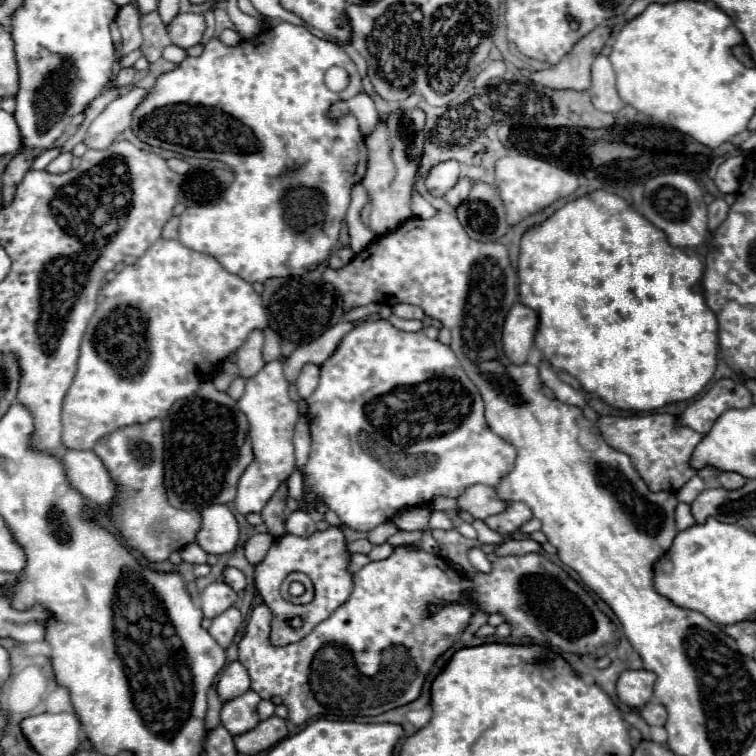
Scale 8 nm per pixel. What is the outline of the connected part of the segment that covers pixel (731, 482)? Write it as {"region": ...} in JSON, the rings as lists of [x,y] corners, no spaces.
{"region":[[[720,473],[720,477],[718,477],[718,485],[724,489],[730,489],[730,491],[744,487],[744,483],[746,483],[746,479],[736,473]]]}

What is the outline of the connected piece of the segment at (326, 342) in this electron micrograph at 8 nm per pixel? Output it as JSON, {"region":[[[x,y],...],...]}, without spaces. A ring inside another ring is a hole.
{"region":[[[340,321],[340,323],[336,323],[336,327],[330,327],[328,331],[324,331],[324,335],[320,335],[316,341],[308,343],[308,345],[300,345],[292,353],[292,359],[282,361],[286,379],[294,381],[304,363],[324,363],[332,355],[332,351],[338,347],[340,339],[352,329],[354,329],[354,323]]]}

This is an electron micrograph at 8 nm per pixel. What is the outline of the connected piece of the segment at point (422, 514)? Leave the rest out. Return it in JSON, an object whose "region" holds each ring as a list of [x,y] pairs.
{"region":[[[408,507],[400,511],[392,521],[402,531],[418,531],[418,529],[428,529],[428,519],[430,519],[428,507]]]}

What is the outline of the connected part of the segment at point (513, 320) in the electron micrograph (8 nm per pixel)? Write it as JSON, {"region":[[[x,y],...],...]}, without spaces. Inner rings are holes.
{"region":[[[516,303],[504,321],[502,327],[502,345],[504,353],[512,363],[524,363],[534,343],[534,333],[538,325],[538,315],[530,307]]]}

